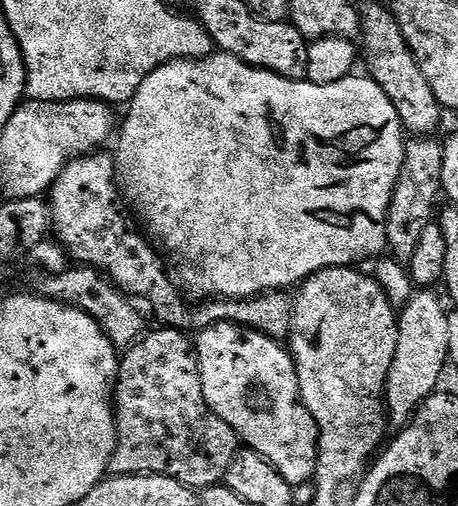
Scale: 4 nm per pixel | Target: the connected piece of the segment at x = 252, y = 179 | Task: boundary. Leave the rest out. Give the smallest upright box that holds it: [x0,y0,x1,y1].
[113,51,405,299]

